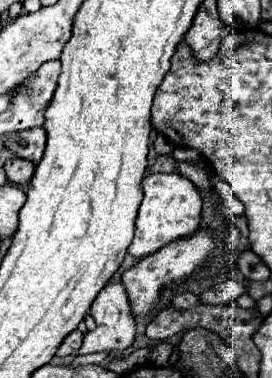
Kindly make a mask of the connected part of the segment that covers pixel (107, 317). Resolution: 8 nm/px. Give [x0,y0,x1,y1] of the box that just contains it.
[80,283,136,353]

